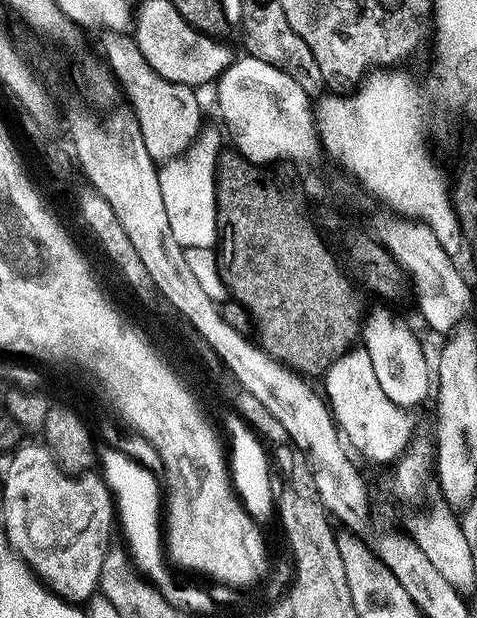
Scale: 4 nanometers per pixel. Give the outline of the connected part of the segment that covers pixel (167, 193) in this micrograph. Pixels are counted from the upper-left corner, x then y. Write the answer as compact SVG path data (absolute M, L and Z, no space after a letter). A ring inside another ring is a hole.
M203 140L192 143L190 149L180 157L165 162L159 167L162 201L166 206L167 219L170 220L170 230L174 234L174 240L183 248L193 246L196 250L208 250L216 242L216 200L218 197L218 178L212 174L212 150Z

